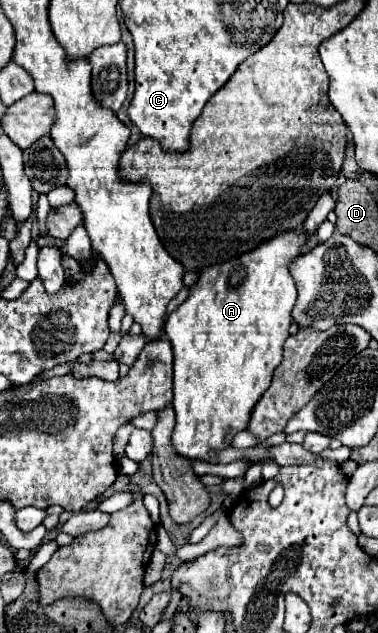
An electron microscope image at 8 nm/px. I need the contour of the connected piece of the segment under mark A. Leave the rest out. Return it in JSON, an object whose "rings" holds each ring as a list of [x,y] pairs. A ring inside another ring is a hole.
{"rings":[[[302,230],[280,232],[280,236],[272,236],[272,240],[258,244],[254,250],[234,260],[200,270],[198,280],[186,288],[186,300],[166,318],[164,334],[174,348],[176,428],[172,444],[180,456],[186,456],[188,460],[216,462],[214,454],[228,448],[230,438],[248,426],[250,412],[260,394],[268,390],[272,372],[282,358],[282,346],[290,336],[292,308],[296,306],[298,292],[288,268],[294,258],[306,254],[304,248],[310,238],[312,236]]]}

